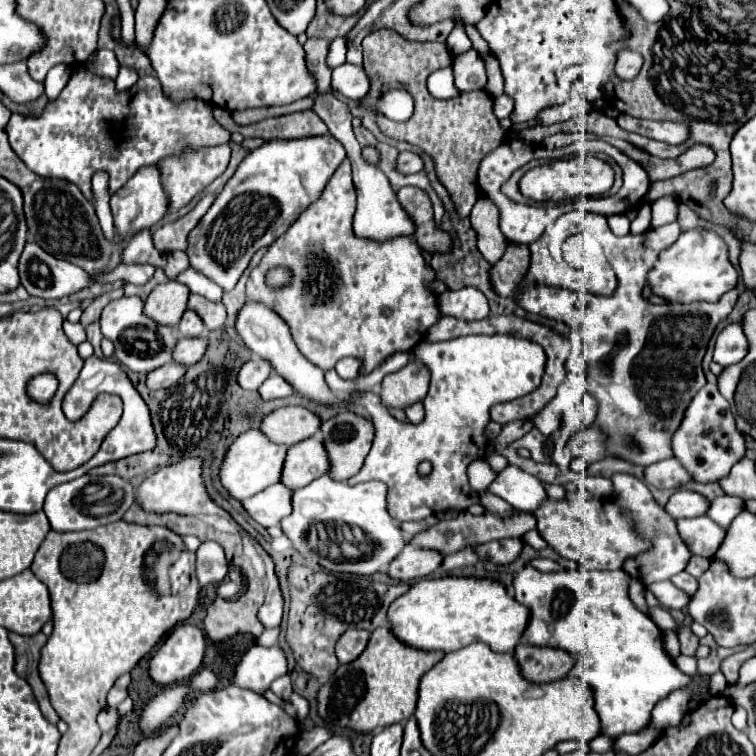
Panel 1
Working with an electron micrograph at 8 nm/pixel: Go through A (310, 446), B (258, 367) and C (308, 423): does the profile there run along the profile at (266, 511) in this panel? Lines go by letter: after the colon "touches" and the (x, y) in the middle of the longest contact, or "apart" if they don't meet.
A: touches (286, 486)
B: apart
C: apart

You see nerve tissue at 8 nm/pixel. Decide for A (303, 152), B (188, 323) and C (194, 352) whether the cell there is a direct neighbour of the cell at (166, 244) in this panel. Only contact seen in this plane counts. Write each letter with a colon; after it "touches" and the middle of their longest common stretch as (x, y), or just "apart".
A: touches (198, 221)
B: apart
C: apart

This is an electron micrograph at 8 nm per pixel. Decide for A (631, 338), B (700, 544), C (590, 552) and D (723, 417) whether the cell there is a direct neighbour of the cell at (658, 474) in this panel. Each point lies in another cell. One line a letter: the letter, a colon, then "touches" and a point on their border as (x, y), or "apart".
A: touches (657, 461)
B: apart
C: apart
D: touches (683, 467)

